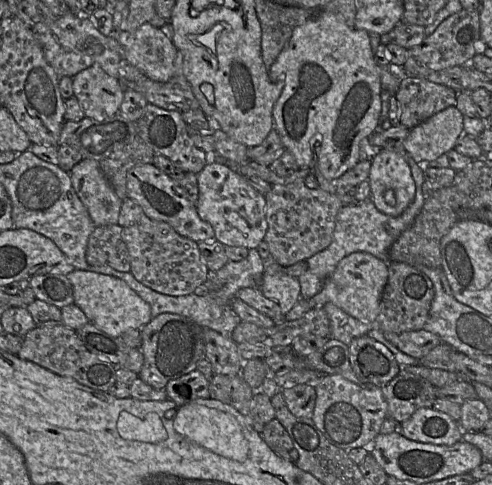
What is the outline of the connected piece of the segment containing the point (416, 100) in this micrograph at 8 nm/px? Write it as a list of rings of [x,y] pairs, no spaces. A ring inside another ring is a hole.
[[[405,77],[395,93],[399,123],[411,129],[456,104],[456,93],[445,85],[417,77]]]

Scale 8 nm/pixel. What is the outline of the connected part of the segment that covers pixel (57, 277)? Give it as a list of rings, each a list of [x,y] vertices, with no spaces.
[[[39,274],[29,279],[27,285],[39,300],[53,304],[58,308],[74,303],[73,287],[62,274]]]

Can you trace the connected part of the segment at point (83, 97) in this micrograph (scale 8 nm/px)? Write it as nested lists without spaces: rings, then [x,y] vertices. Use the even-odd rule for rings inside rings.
[[[92,65],[72,77],[74,97],[85,117],[103,121],[119,113],[124,86],[99,65]]]

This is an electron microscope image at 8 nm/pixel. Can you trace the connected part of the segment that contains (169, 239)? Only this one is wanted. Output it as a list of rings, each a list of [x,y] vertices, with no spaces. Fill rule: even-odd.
[[[123,200],[119,220],[117,223],[123,233],[123,239],[130,257],[130,273],[136,280],[161,294],[183,296],[189,294],[203,294],[201,289],[210,278],[210,271],[202,259],[198,244],[178,234],[168,223],[149,218],[134,200]]]

